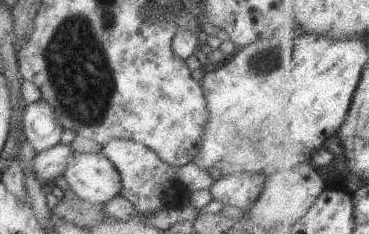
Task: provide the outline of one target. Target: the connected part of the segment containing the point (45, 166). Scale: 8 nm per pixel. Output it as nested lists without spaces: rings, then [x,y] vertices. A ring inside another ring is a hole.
[[[59,143],[47,150],[35,153],[30,160],[35,178],[43,185],[49,182],[53,184],[53,180],[63,174],[66,162],[72,154],[73,151],[69,145]]]

